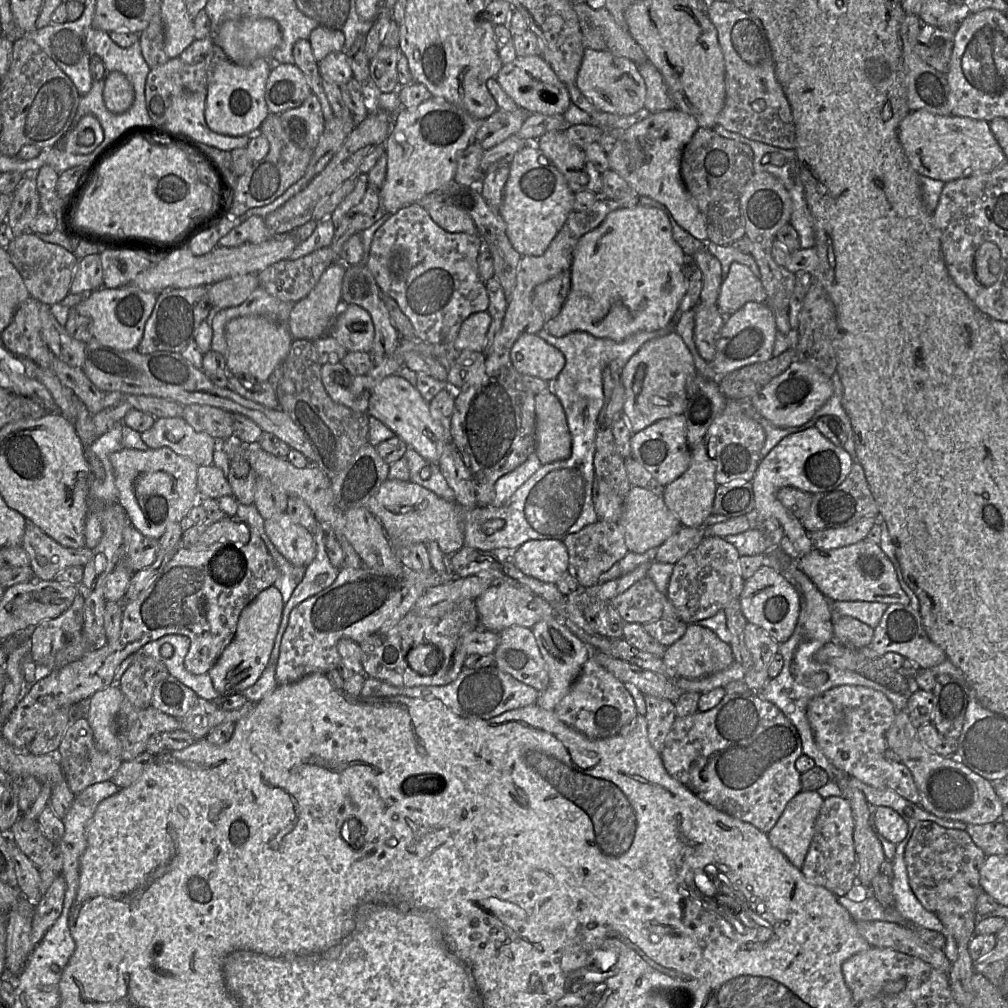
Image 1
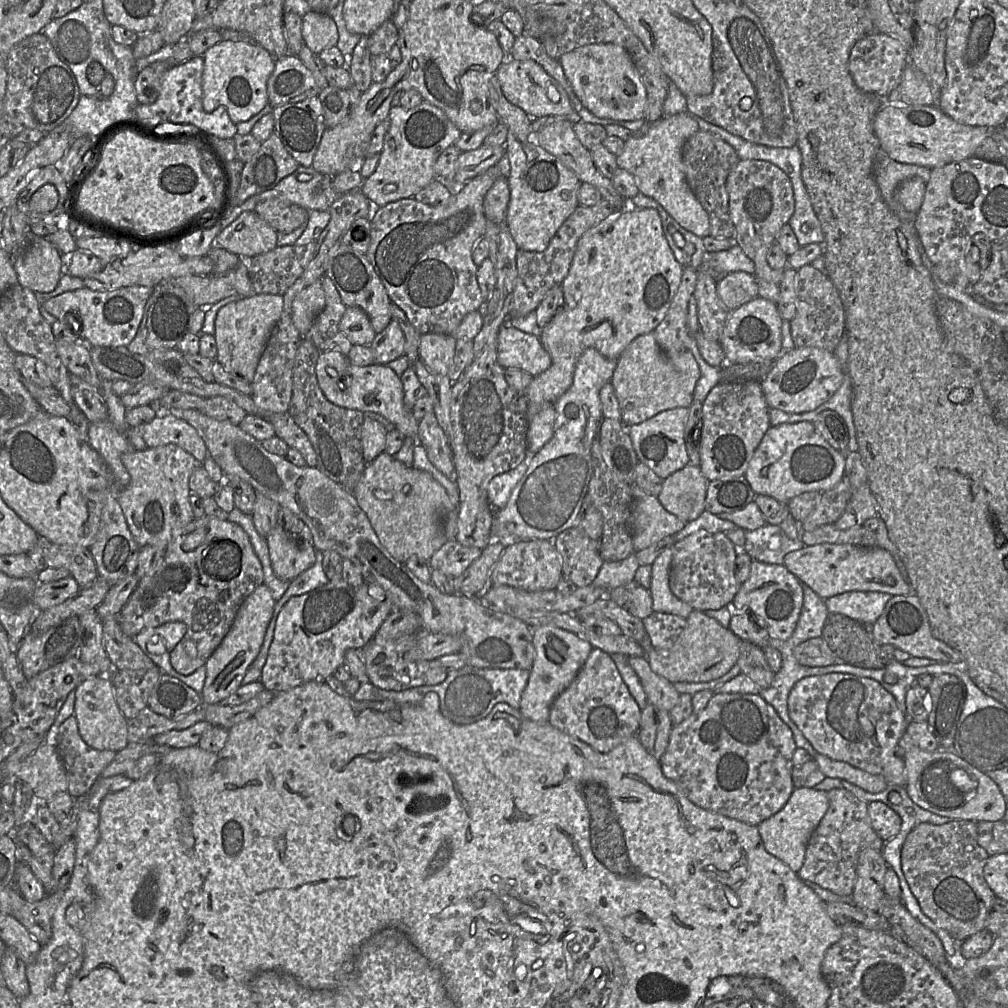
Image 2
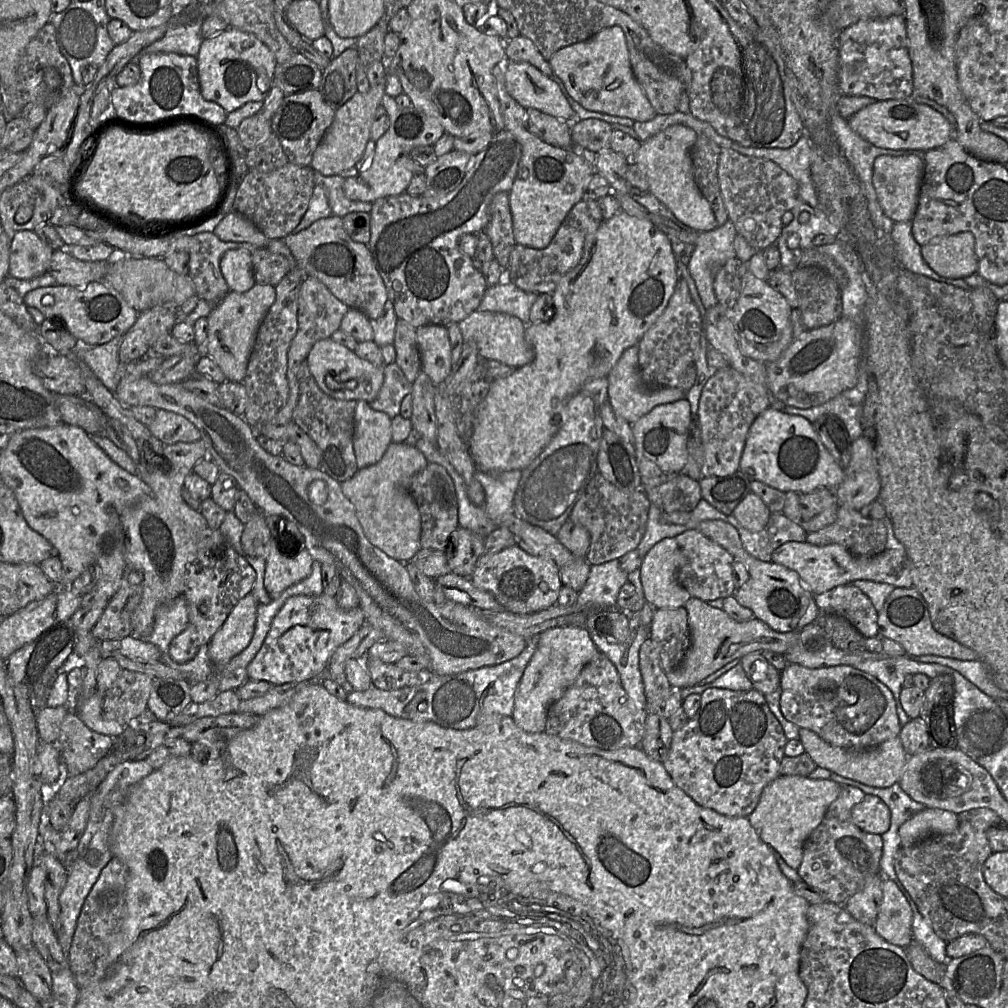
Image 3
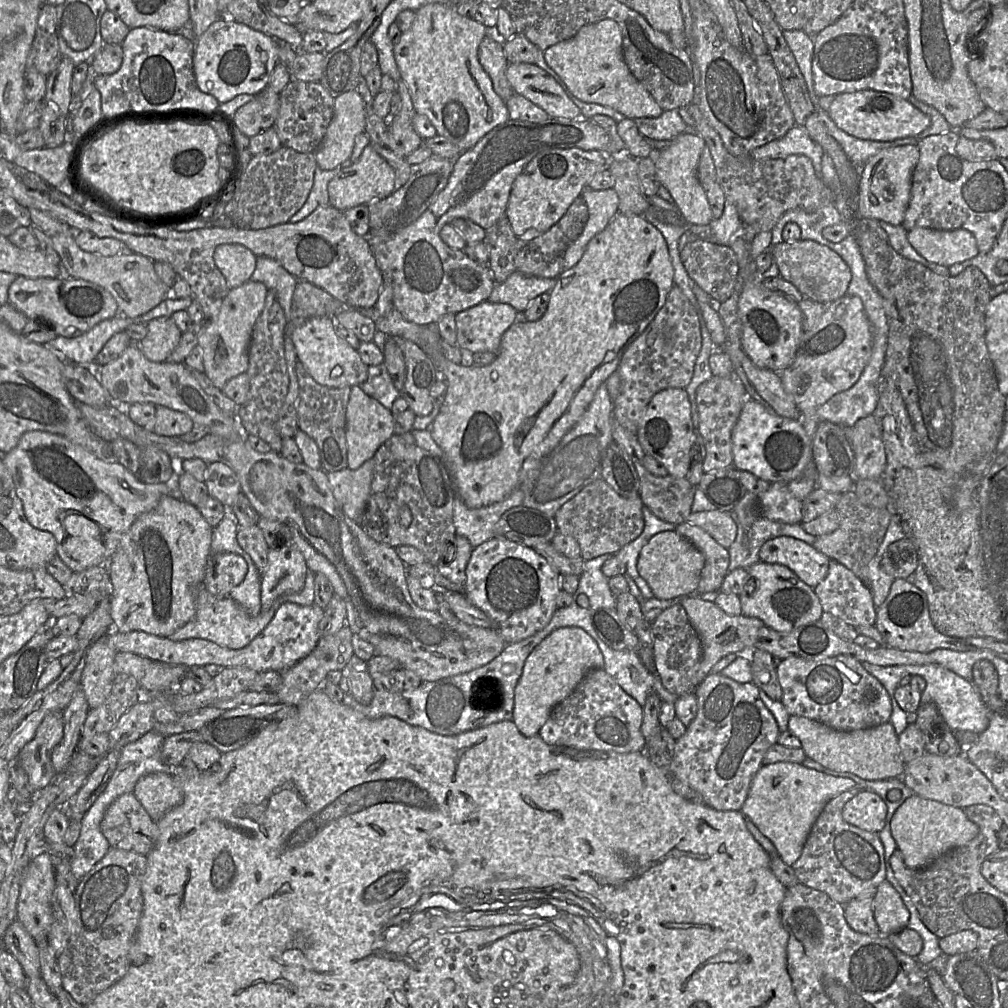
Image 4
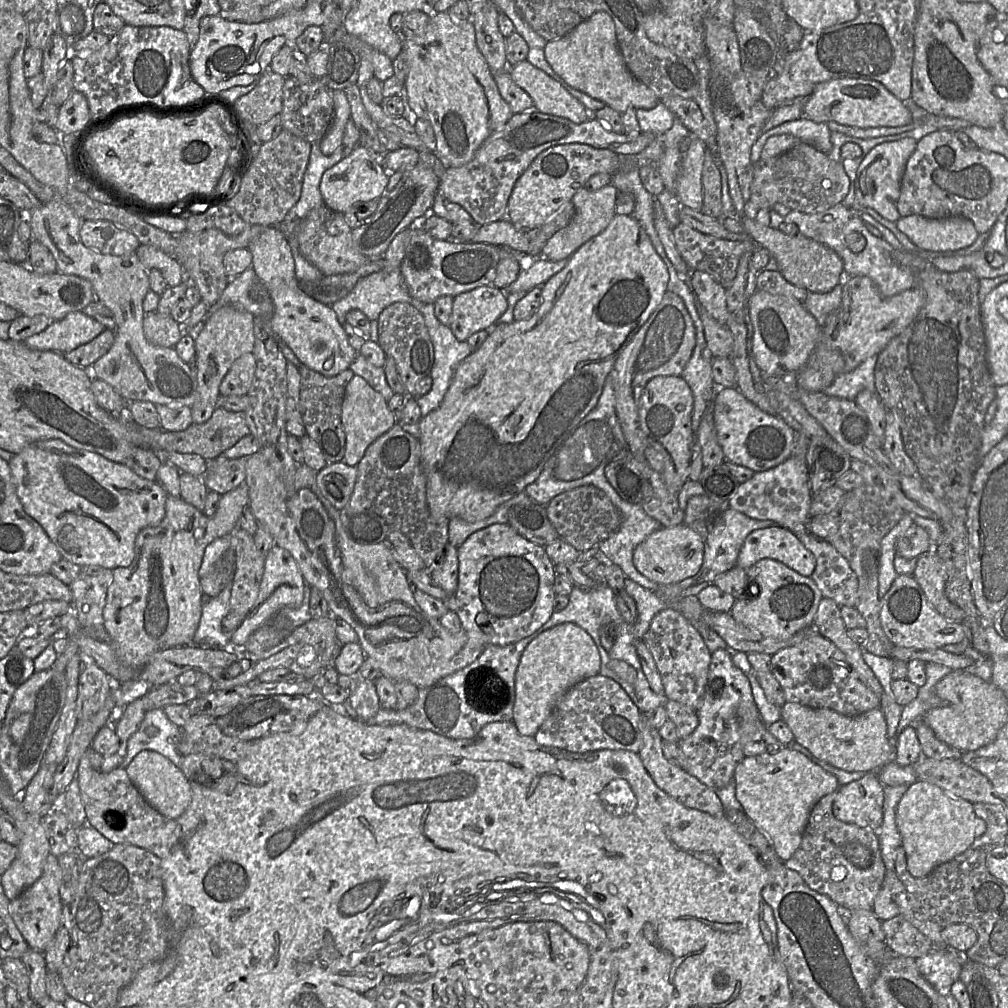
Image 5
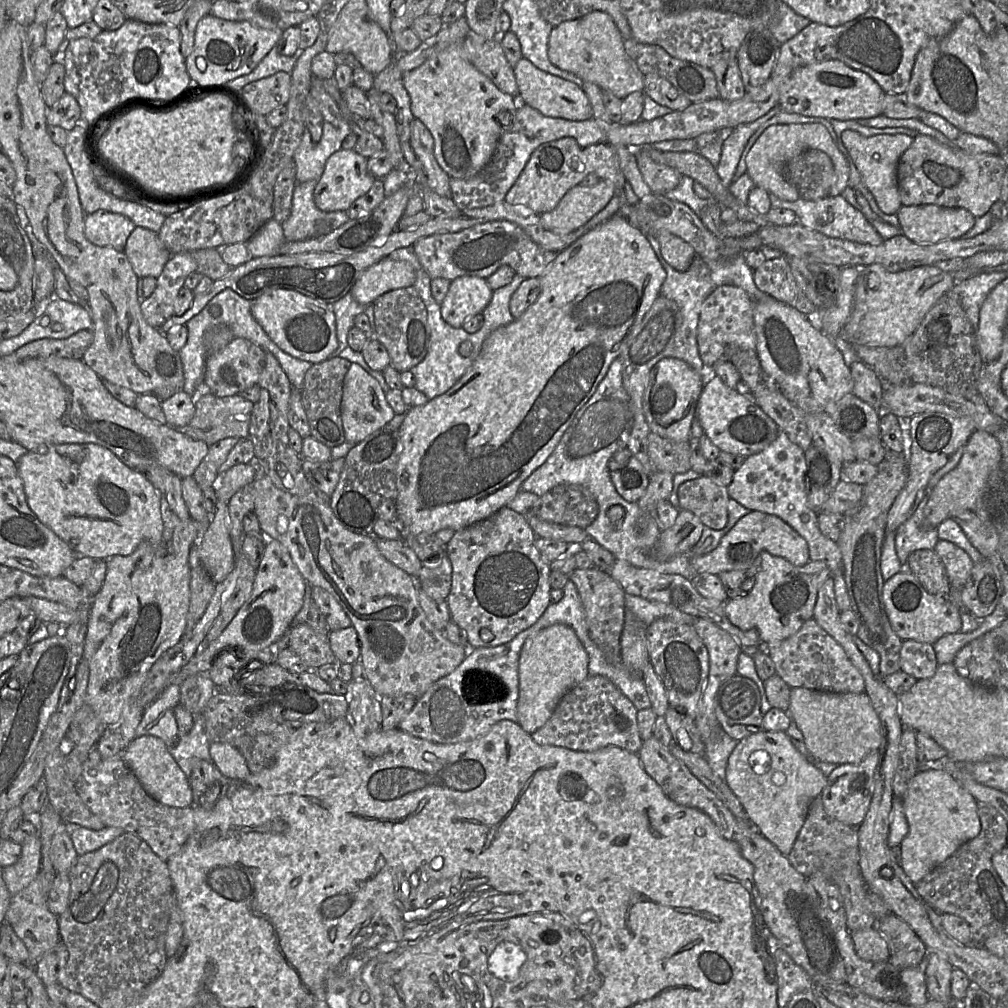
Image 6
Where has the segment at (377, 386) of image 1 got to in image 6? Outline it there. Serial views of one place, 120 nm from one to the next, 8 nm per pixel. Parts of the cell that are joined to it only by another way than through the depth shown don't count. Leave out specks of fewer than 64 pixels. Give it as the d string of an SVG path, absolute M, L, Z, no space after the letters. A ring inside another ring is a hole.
M274 219L265 222L257 232L246 242L251 257L274 256L279 254L280 246L285 242L282 224ZM276 288L251 300L251 314L270 339L293 357L317 364L335 356L338 350L332 304L317 301L295 290Z

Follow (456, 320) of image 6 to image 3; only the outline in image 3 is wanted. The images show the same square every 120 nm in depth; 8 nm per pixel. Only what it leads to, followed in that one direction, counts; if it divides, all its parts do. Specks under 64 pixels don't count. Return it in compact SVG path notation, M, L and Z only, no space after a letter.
M473 311L458 323L464 342L474 341L479 357L502 362L512 368L519 368L531 363L534 351L525 340L526 324L515 316L502 312Z

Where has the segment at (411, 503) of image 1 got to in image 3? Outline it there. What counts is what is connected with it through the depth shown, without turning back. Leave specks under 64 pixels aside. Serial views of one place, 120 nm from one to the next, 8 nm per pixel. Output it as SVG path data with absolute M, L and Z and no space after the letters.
M392 442L377 463L359 469L353 477L340 483L343 494L355 507L367 539L389 557L403 563L410 562L421 549L421 516L408 488L410 478L427 463L415 445Z

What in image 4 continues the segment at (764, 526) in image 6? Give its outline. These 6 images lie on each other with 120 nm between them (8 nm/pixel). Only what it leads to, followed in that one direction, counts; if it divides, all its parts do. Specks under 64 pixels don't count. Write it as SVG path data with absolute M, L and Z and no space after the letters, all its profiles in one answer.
M779 536L767 540L761 546L759 560L781 564L815 588L825 578L831 559L802 540Z

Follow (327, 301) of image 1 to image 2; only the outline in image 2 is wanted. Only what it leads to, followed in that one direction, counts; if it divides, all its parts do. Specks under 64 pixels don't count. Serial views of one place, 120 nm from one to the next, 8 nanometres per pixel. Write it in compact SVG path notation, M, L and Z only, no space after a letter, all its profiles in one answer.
M320 279L305 287L295 297L292 303L292 322L301 338L310 330L316 316L324 309L325 303L325 293Z

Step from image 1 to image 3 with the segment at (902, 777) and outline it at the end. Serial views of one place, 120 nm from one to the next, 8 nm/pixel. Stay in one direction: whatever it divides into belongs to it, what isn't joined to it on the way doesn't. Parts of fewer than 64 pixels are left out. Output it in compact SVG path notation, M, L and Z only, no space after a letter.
M788 663L780 672L780 709L788 721L799 728L815 732L824 741L837 747L866 750L899 737L902 726L896 711L892 692L877 678L849 665L807 668Z

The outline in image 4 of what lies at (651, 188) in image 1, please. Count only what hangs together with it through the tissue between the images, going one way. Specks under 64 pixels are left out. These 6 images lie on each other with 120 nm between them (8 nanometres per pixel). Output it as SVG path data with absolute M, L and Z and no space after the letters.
M682 133L653 155L657 180L669 191L677 211L688 225L706 225L713 220L706 193L697 177L699 158L705 146L705 140L698 133Z

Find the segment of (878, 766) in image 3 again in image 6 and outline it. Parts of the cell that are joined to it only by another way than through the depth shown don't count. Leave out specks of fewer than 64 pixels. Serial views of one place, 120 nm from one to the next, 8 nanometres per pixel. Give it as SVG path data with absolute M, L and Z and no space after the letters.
M803 687L792 688L790 693L790 718L803 735L809 753L817 760L830 764L859 764L872 752L877 752L882 742L881 722L868 695L864 693L833 693Z

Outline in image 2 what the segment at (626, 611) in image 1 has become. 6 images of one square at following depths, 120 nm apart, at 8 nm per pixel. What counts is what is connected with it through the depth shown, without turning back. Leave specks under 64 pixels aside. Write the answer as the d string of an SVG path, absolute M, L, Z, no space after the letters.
M634 580L609 591L608 597L641 620L653 612L652 597L649 590Z

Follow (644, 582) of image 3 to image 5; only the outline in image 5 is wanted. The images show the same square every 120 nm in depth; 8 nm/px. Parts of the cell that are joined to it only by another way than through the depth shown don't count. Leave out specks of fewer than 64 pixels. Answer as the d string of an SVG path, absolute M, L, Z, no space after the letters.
M686 523L662 527L651 533L636 546L633 563L636 569L658 585L670 585L694 576L700 569L704 556L705 540Z

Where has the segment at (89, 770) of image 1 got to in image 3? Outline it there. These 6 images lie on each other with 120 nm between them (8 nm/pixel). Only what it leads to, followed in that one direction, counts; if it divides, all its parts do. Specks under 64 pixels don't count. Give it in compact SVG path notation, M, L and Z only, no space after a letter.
M73 710L64 717L55 743L68 777L94 768L114 747L112 737L89 729Z

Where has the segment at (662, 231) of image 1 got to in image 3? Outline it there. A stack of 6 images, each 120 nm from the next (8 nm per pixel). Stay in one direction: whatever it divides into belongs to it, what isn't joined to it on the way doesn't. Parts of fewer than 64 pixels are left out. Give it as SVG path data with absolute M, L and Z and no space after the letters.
M619 211L611 217L585 240L583 252L578 264L568 271L559 281L552 293L553 314L541 323L526 324L525 340L534 351L534 359L531 363L514 368L515 370L505 378L491 380L489 391L477 408L474 417L474 426L471 437L467 442L468 451L476 465L476 468L485 473L501 473L511 470L525 469L549 444L553 436L563 425L567 418L566 404L587 382L601 377L607 377L613 369L621 354L629 347L638 344L644 333L654 324L665 310L679 279L675 254L673 253L669 238L650 221L631 216Z

